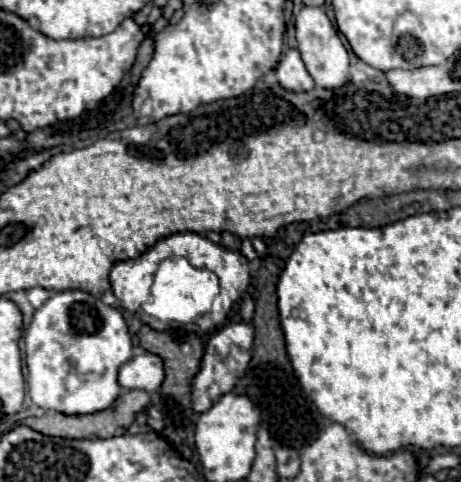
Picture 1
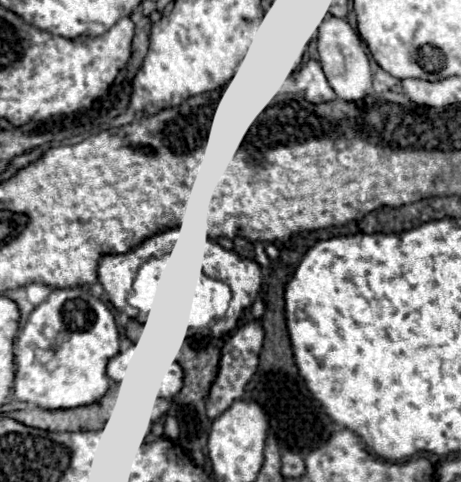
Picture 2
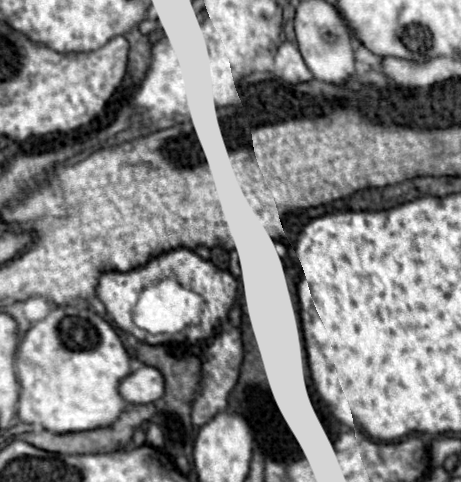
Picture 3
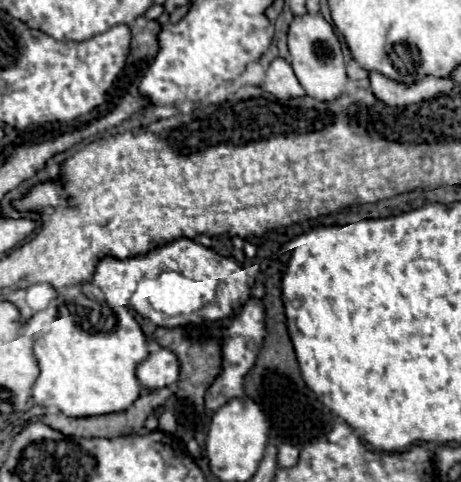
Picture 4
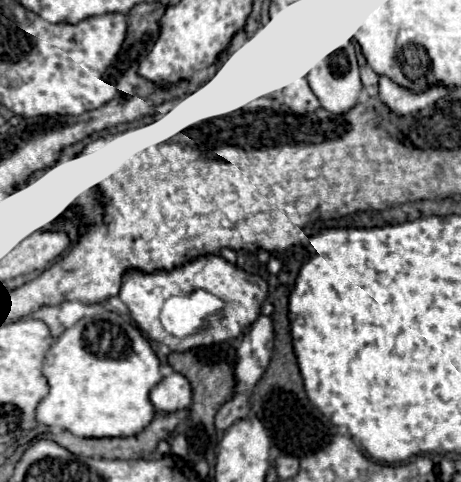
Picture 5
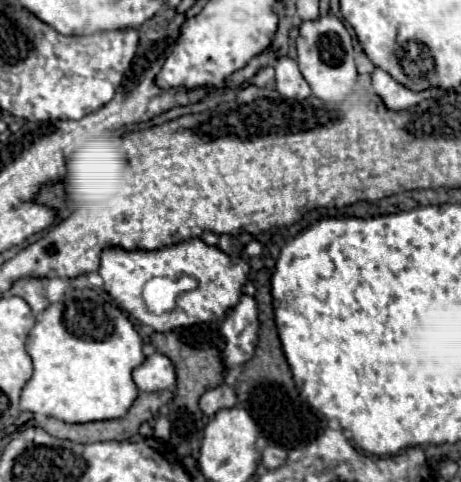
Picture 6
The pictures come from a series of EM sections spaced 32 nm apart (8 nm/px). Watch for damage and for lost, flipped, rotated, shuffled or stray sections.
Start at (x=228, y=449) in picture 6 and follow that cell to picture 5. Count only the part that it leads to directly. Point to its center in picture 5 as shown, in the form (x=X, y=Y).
(x=243, y=465)

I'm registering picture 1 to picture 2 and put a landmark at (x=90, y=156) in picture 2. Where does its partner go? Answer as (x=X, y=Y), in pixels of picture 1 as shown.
(x=100, y=160)

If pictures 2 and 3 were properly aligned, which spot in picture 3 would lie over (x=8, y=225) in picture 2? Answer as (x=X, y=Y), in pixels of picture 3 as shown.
(x=12, y=244)

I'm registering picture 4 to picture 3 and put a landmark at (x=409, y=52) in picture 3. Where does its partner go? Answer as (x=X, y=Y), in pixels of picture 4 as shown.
(x=397, y=68)

